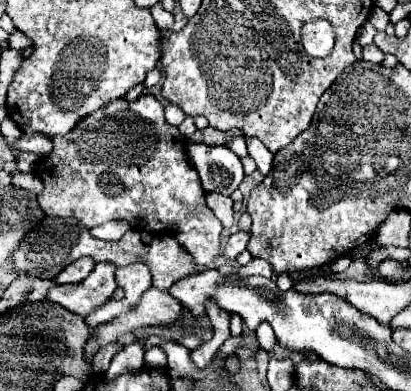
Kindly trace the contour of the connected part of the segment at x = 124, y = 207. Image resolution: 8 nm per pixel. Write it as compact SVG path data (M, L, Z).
M151 94L147 96L139 96L137 100L133 102L127 102L127 100L117 100L117 102L111 102L109 106L103 106L101 110L89 114L87 118L83 118L69 134L65 136L57 136L57 138L51 138L53 140L53 152L51 156L43 158L35 170L35 174L41 178L41 182L45 184L45 190L37 196L37 202L41 206L41 210L47 214L47 216L63 216L63 218L77 218L83 226L87 228L93 228L93 226L99 226L99 224L105 224L109 220L125 220L131 224L133 230L141 232L141 230L147 230L151 234L163 234L167 228L169 228L169 234L181 244L181 248L185 248L191 256L193 256L193 262L197 266L203 266L207 268L207 264L211 264L217 256L219 256L219 236L221 236L221 222L217 222L215 214L207 208L205 204L205 190L201 186L201 180L199 180L199 174L195 168L191 168L187 156L185 156L185 136L179 132L179 128L175 126L169 126L165 122L165 116L163 116L163 106L159 104L159 100Z

